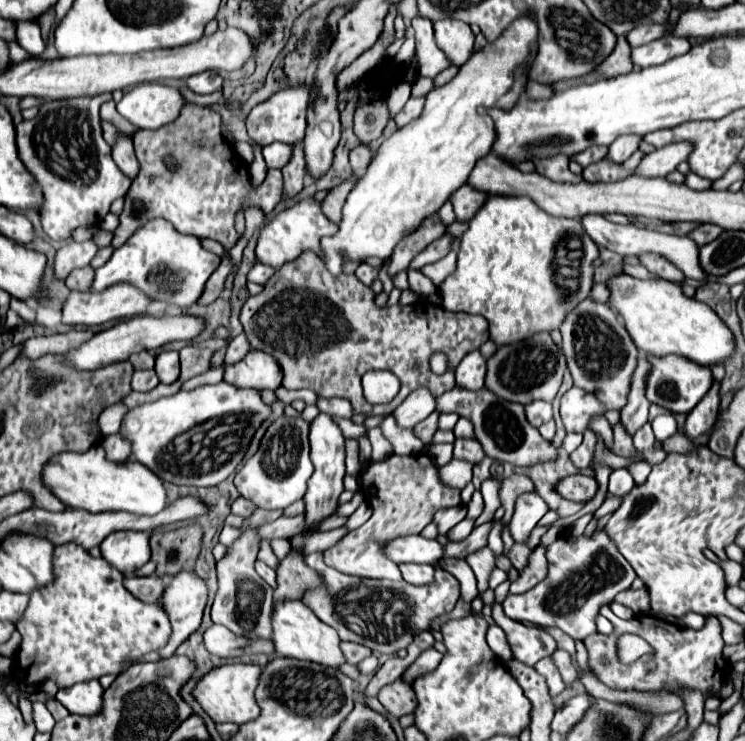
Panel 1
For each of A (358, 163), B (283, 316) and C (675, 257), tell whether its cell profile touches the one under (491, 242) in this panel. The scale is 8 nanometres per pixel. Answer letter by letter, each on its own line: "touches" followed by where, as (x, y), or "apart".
A: apart
B: touches (469, 313)
C: touches (588, 236)

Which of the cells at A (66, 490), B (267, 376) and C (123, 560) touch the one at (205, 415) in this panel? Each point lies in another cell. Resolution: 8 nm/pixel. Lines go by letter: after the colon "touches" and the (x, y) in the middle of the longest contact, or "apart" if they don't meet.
A: touches (148, 469)
B: touches (241, 387)
C: apart

